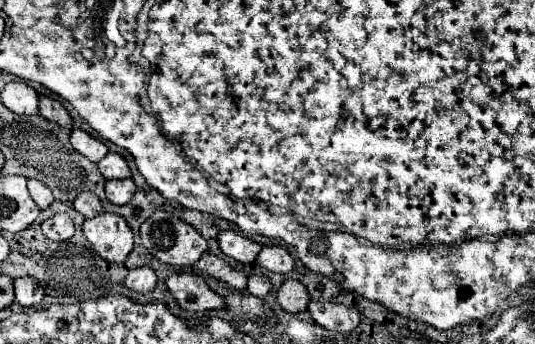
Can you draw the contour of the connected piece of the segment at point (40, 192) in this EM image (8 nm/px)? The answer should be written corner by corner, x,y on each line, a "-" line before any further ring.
29,178
29,180
27,180
27,188
29,188
29,194
31,194
31,198
35,200
35,204
37,204
39,208
49,208
49,206
51,206
53,194
51,194
51,190
49,190
41,180

